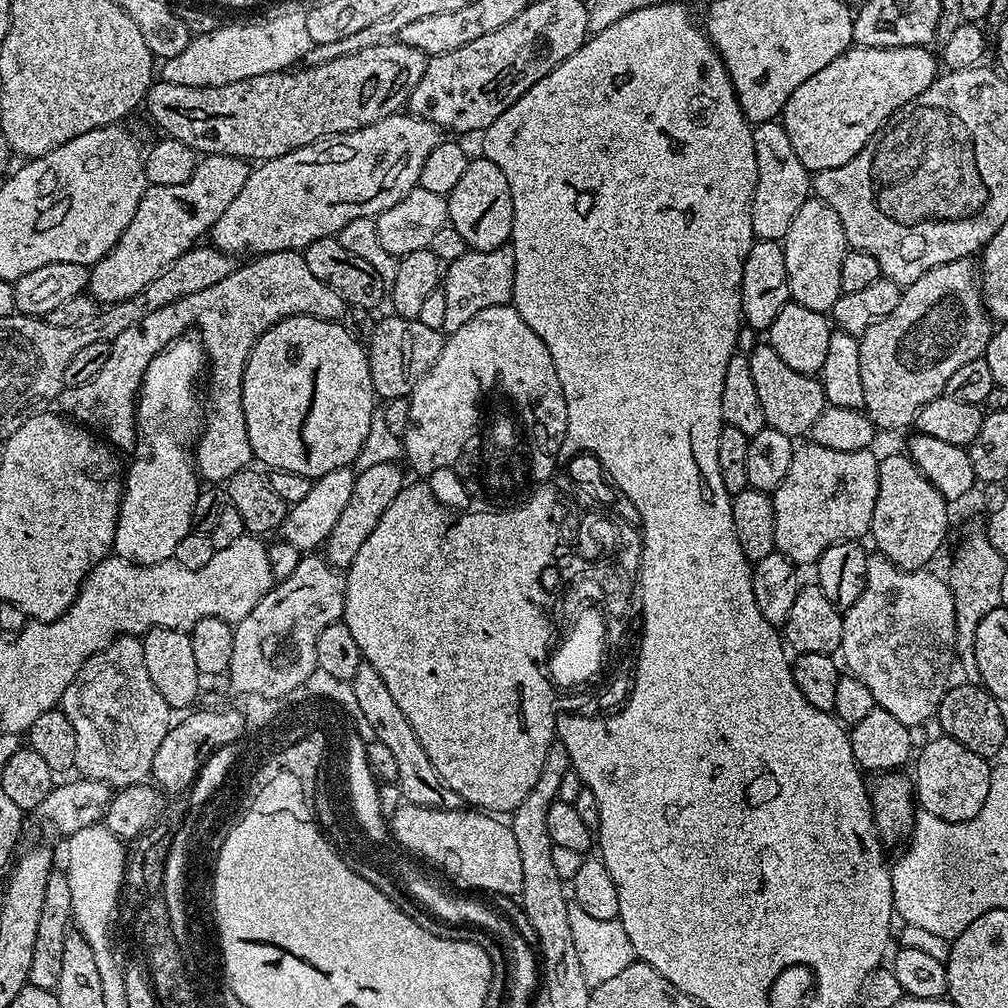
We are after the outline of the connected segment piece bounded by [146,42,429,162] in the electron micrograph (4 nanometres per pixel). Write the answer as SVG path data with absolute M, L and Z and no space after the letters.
M381 42L370 46L366 50L358 50L358 54L346 54L342 58L334 58L330 62L300 66L295 70L258 74L254 78L246 78L242 82L230 82L226 86L188 86L160 80L153 83L152 89L148 92L146 109L148 108L149 114L152 115L153 122L160 124L161 130L164 131L161 133L167 134L171 139L186 142L186 146L195 148L197 153L210 156L239 156L241 160L263 162L278 158L282 154L290 154L302 146L314 143L315 140L323 140L326 136L336 136L340 132L353 132L359 128L365 128L374 122L378 122L383 116L397 115L402 106L407 105L414 86L418 86L428 61L429 57L425 56L422 50L414 50L414 46L406 46L399 42Z

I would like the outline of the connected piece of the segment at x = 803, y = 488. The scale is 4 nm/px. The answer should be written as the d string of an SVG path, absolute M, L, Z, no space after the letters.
M811 442L793 447L790 458L790 470L786 478L771 493L774 506L774 538L776 551L790 558L797 566L815 565L817 558L832 544L843 540L859 541L867 537L872 530L874 502L878 498L878 478L880 477L880 460L872 450L826 450Z

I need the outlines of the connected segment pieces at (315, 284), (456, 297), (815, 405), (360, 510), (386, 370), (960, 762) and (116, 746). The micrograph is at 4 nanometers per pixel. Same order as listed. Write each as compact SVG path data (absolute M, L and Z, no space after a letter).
M299 251L267 252L265 256L257 256L244 263L230 274L226 274L222 282L210 286L207 290L198 290L198 294L178 298L146 314L140 322L130 326L128 330L122 330L122 334L118 334L110 341L106 362L91 382L73 388L67 386L63 388L58 401L59 411L75 423L87 426L93 433L99 434L113 449L128 448L135 440L137 443L136 401L140 384L144 381L150 362L173 340L192 330L188 328L196 327L200 331L198 339L204 346L206 380L208 376L208 404L206 400L206 407L202 412L202 431L194 444L196 471L205 481L226 482L238 470L249 467L254 457L250 446L250 434L246 434L246 414L242 410L242 378L246 370L246 362L250 358L250 350L256 345L258 338L262 338L262 334L270 330L270 326L286 318L313 316L319 320L339 321L344 315L346 305L342 294L326 286L326 282L314 278L314 274L310 274L310 269Z
M505 246L485 252L470 250L462 254L462 258L443 269L442 291L446 298L446 316L442 323L445 333L458 330L458 326L466 326L474 314L490 310L490 306L511 304L514 294L514 250Z
M760 342L753 352L747 353L750 362L750 374L754 374L754 386L758 389L758 399L762 401L762 414L766 414L766 425L774 430L782 430L782 434L799 438L800 435L811 433L814 422L818 422L818 414L826 406L824 399L824 385L820 383L816 376L807 376L791 366L786 366L778 354L766 342Z
M382 462L382 466L370 466L370 470L356 476L354 494L346 510L342 510L342 518L338 518L334 530L330 530L326 541L326 549L328 548L326 559L333 568L347 570L352 565L358 550L362 550L362 542L370 538L370 530L374 530L374 526L378 526L378 518L386 514L386 506L390 506L390 502L398 498L398 494L406 483L405 469L400 467L399 463Z
M388 314L385 320L377 319L374 338L366 345L373 393L384 402L411 397L414 386L434 366L444 342L439 331L424 326L418 319L407 320L395 314Z
M943 734L937 735L937 740L932 740L924 749L917 751L914 756L914 765L916 764L916 776L914 775L914 799L921 809L930 814L934 814L938 818L942 818L946 822L966 822L970 818L974 818L974 814L978 814L978 810L982 810L982 802L986 802L986 794L990 794L990 774L993 765L989 763L985 757L973 754L970 750L966 750L966 746L962 746L962 742L954 742Z
M135 636L118 637L84 663L66 690L62 710L70 718L78 742L75 771L83 779L97 780L116 790L149 779L154 754L174 723L174 709L150 682L144 641Z

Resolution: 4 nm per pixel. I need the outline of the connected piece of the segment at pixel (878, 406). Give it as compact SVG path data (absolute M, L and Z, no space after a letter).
M971 259L946 262L942 266L934 266L934 270L926 270L922 278L901 291L898 307L886 314L886 318L874 322L874 326L870 326L870 330L859 337L862 390L866 393L863 411L867 412L872 423L880 430L915 425L922 406L945 395L952 375L965 362L974 362L983 357L993 331L993 321L980 295L978 268Z

